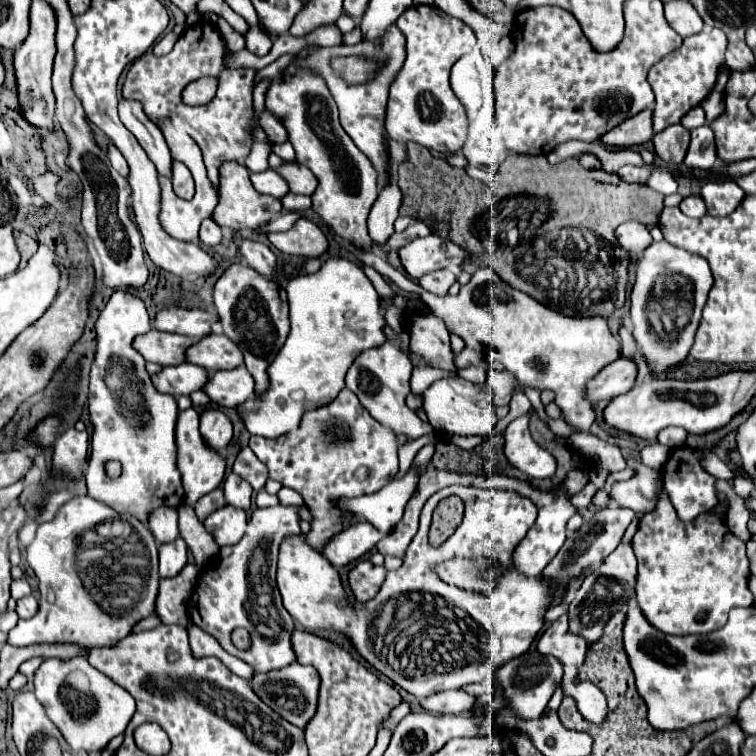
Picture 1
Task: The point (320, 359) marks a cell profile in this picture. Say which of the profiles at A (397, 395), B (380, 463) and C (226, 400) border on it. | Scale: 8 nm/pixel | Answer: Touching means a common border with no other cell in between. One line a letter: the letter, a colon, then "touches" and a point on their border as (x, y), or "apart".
A: touches (358, 356)
B: touches (300, 419)
C: touches (244, 402)

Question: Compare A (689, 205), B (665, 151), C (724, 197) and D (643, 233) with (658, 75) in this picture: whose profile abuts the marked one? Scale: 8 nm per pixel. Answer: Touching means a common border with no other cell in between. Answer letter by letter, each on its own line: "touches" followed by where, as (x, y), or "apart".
A: apart
B: touches (666, 127)
C: apart
D: apart

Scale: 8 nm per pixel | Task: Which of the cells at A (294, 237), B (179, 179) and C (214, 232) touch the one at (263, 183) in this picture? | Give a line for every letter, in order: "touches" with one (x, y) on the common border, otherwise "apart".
A: apart
B: apart
C: apart

